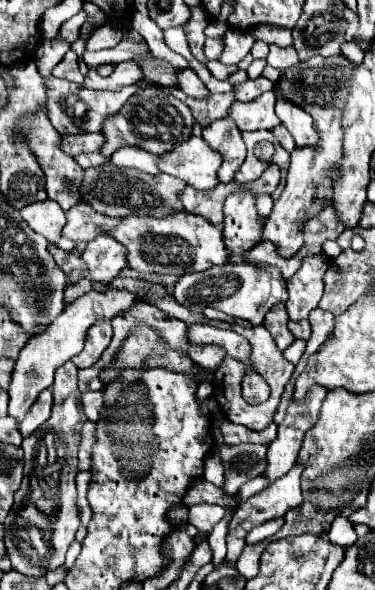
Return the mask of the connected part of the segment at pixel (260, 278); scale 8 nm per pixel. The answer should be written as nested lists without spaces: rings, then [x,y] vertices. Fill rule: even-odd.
[[[227,263],[227,267],[211,267],[203,273],[187,273],[175,285],[173,297],[183,307],[193,311],[203,311],[205,305],[219,309],[231,317],[239,317],[249,321],[251,325],[259,325],[271,305],[285,303],[285,281],[275,271],[275,267],[255,267],[255,263]]]

